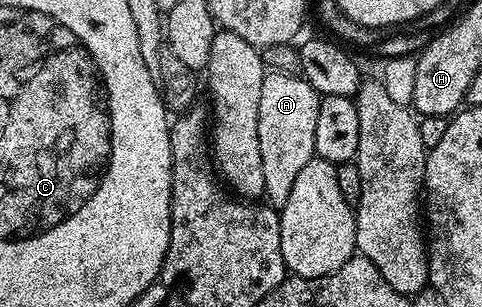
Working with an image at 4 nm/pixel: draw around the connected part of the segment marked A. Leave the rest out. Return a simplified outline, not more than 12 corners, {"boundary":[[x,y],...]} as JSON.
{"boundary":[[268,71],[257,138],[266,203],[282,210],[315,156],[320,94]]}

